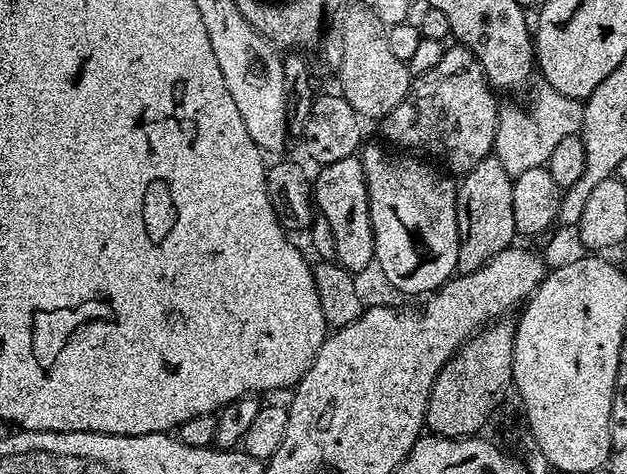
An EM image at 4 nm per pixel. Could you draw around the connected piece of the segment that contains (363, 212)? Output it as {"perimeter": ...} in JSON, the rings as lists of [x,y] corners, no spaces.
{"perimeter":[[[355,156],[336,160],[332,164],[321,167],[317,172],[319,174],[315,173],[312,178],[317,213],[328,220],[332,228],[332,236],[336,236],[336,261],[345,270],[356,275],[374,261],[374,233],[362,159]]]}

